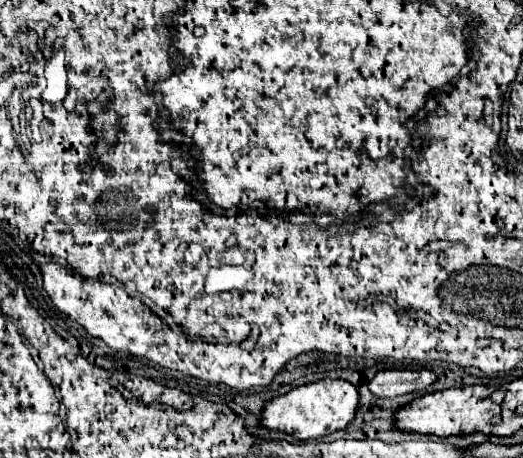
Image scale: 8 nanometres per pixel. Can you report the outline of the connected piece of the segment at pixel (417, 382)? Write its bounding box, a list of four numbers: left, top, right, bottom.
[368,369,434,397]

